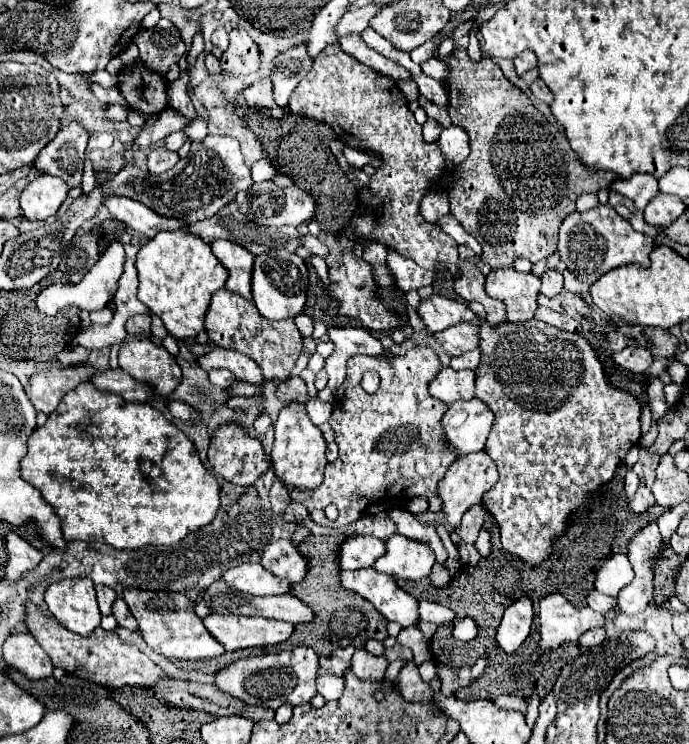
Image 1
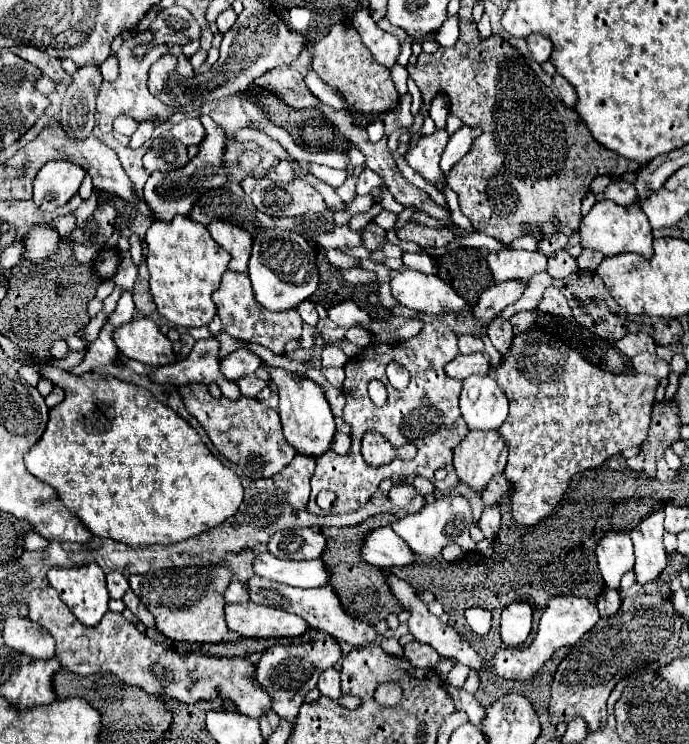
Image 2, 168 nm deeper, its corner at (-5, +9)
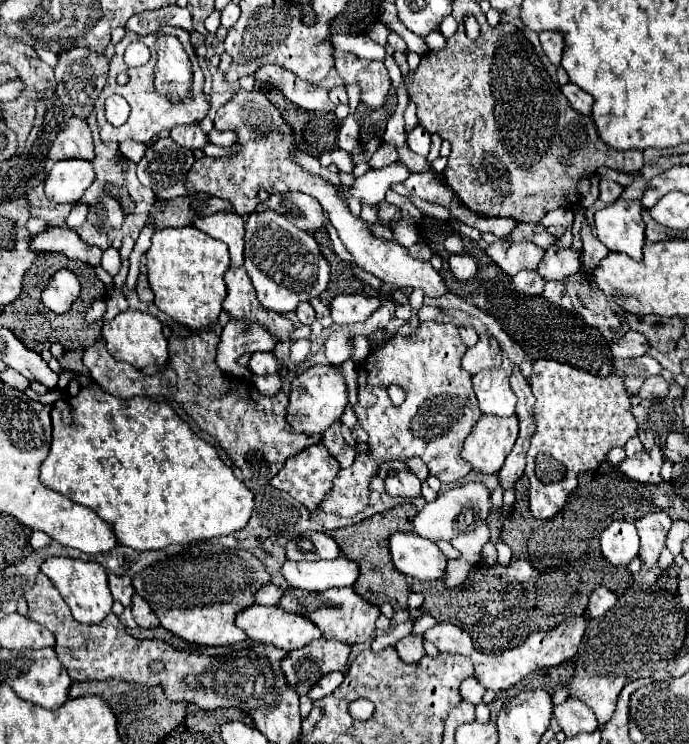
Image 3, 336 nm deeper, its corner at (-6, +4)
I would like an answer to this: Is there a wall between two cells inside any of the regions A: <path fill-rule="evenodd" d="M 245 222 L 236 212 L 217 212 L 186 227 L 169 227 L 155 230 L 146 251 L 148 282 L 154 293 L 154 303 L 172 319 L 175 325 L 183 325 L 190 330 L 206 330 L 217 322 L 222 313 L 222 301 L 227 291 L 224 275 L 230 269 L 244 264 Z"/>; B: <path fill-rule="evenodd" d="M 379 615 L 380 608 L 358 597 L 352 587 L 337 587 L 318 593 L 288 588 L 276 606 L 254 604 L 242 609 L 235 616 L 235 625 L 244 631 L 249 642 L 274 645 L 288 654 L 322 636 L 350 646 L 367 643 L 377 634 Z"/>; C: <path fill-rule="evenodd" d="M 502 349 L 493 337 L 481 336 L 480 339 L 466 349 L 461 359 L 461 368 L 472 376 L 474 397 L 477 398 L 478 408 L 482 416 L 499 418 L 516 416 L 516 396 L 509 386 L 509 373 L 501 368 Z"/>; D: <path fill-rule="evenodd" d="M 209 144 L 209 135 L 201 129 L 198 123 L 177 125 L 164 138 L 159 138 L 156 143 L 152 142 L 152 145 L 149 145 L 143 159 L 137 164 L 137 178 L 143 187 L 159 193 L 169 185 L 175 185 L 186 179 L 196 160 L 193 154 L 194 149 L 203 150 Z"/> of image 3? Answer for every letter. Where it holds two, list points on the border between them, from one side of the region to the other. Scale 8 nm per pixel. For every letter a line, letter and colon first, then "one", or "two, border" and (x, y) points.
A: two, border (193, 226), (226, 244), (230, 267)
B: two, border (275, 606), (305, 616), (320, 630), (322, 635)
C: two, border (500, 366), (481, 370), (472, 376)
D: two, border (167, 136), (170, 136), (178, 144), (192, 151)

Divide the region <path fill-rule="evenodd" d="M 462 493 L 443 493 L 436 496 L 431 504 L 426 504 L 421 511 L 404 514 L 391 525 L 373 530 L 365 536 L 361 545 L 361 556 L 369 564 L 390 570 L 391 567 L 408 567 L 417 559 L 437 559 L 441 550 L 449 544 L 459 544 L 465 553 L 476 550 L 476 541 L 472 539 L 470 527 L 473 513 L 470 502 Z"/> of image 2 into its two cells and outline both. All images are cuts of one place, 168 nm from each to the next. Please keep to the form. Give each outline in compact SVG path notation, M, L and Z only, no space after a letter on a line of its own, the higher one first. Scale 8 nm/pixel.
M443 493L436 496L431 504L426 504L421 511L404 514L391 524L394 532L408 544L419 559L437 559L441 550L449 544L459 544L465 553L476 550L476 541L472 539L470 527L473 524L473 513L470 502L462 493Z
M391 525L377 528L365 536L361 545L361 556L369 564L384 570L390 570L391 567L408 567L418 559Z

